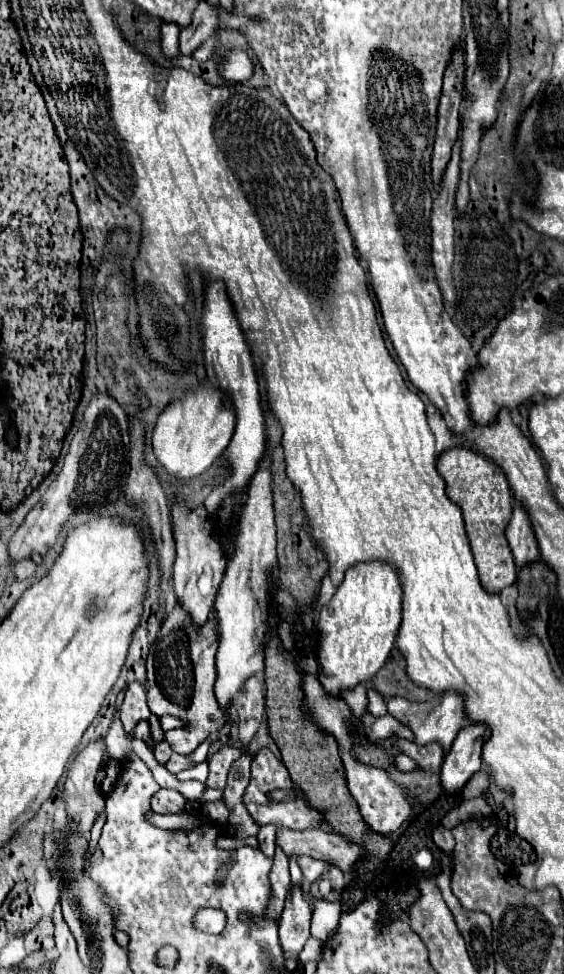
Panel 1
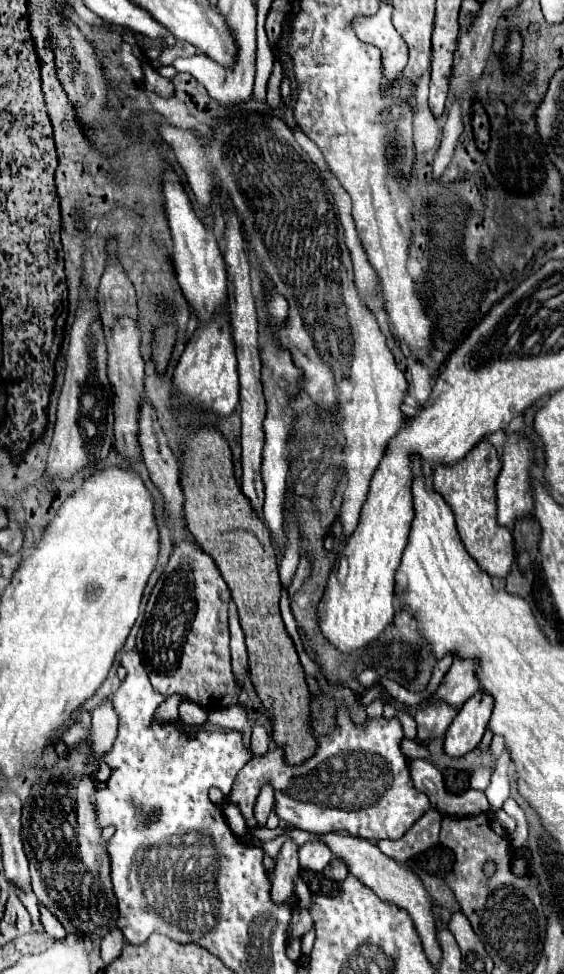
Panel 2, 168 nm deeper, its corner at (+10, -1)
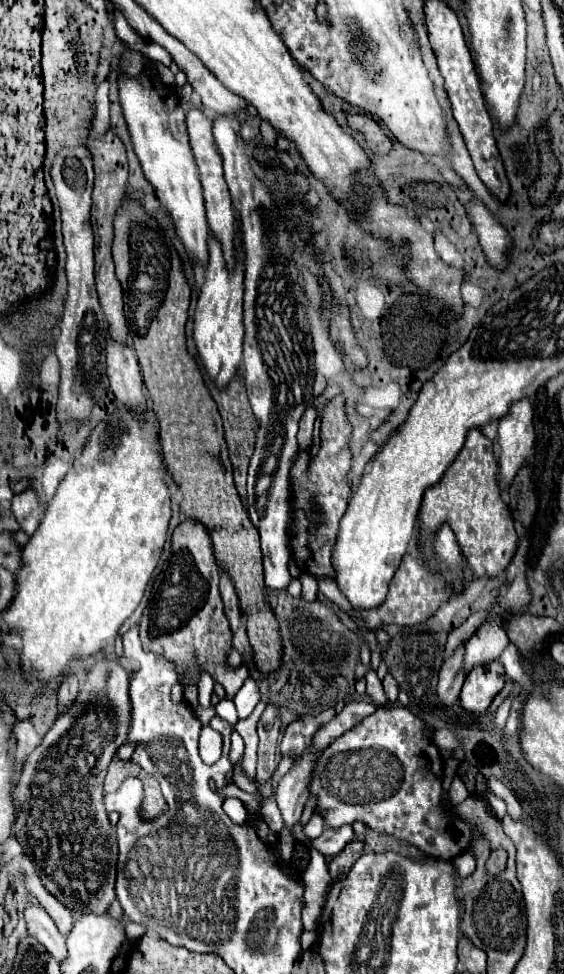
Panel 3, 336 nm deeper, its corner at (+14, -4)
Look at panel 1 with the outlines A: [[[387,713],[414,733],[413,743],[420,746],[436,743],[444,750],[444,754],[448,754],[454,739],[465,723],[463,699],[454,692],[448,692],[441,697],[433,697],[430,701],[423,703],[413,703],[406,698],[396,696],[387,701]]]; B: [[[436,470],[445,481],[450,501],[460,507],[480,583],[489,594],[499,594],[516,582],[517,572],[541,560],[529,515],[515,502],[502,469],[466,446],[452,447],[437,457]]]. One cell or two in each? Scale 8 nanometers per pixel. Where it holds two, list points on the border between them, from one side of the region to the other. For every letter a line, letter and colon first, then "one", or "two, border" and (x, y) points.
A: one
B: two, border (514, 501), (511, 518), (505, 529), (504, 536), (517, 571)

